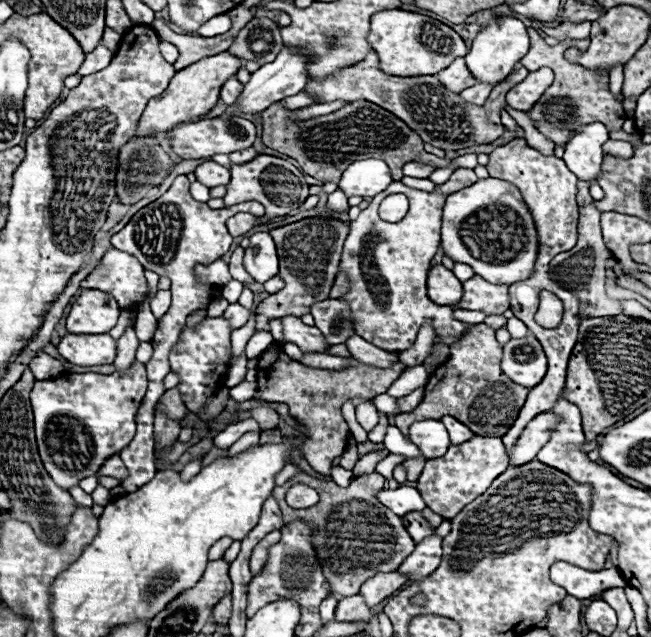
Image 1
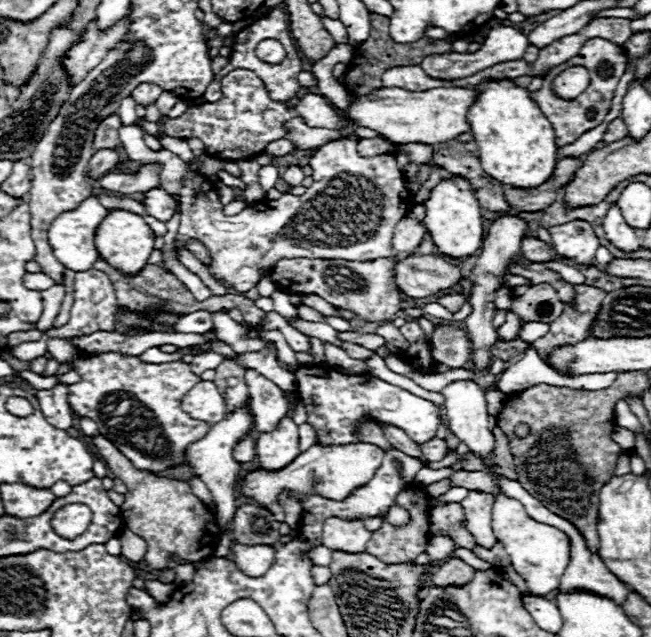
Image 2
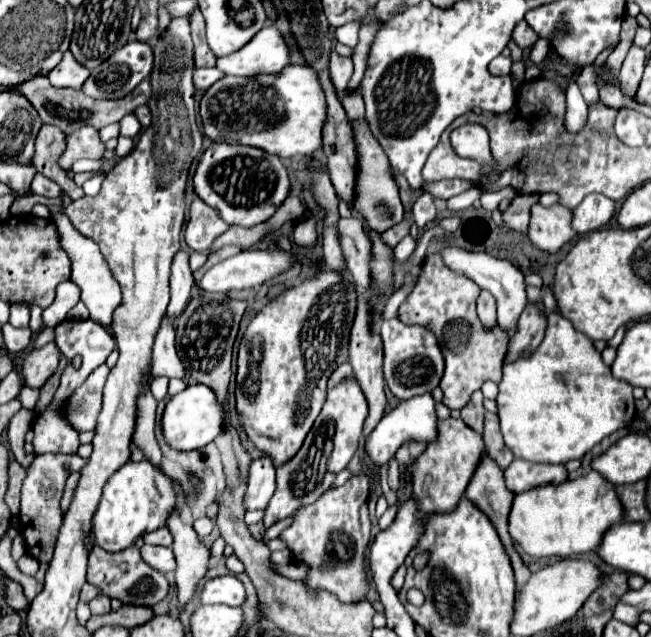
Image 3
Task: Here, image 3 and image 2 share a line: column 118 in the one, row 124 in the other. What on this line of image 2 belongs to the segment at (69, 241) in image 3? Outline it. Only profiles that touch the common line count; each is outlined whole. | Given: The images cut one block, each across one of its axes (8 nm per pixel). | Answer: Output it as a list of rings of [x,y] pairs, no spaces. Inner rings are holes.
[[[290,120],[286,124],[288,136],[298,150],[310,150],[310,148],[320,148],[328,144],[328,140],[338,140],[342,138],[342,132],[338,130],[328,130],[328,128],[310,128],[302,120]]]

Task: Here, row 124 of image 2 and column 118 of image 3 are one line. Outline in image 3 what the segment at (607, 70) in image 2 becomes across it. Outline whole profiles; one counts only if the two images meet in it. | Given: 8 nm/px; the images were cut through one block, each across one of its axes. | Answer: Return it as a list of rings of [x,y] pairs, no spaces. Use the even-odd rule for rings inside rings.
[[[136,546],[126,548],[124,552],[104,552],[102,548],[94,548],[90,554],[90,568],[88,568],[88,582],[98,586],[102,594],[110,598],[120,598],[124,604],[140,604],[140,606],[154,606],[168,594],[168,580],[162,572],[156,572],[148,566],[140,550]]]

